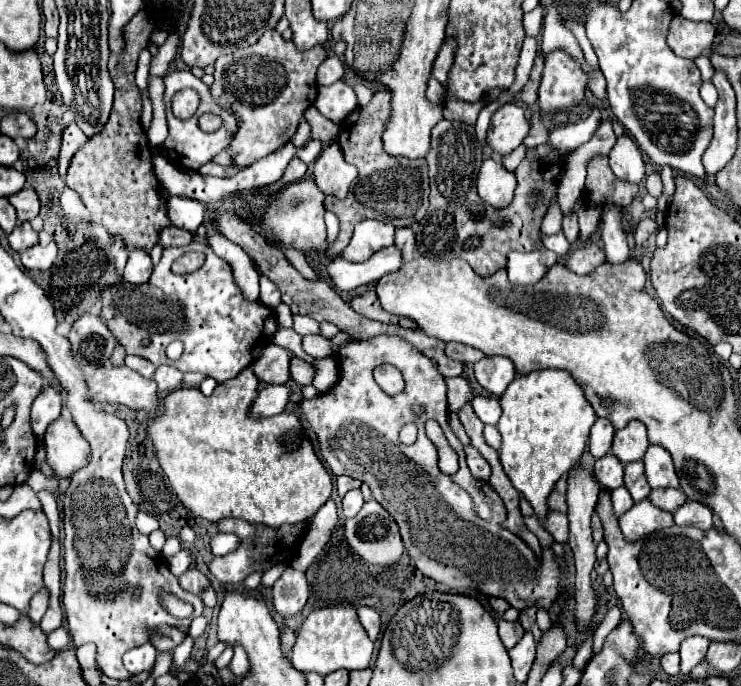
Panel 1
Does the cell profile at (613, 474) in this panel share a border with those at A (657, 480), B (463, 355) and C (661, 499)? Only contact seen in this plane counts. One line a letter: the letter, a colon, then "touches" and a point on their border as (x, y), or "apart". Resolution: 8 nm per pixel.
A: apart
B: apart
C: apart

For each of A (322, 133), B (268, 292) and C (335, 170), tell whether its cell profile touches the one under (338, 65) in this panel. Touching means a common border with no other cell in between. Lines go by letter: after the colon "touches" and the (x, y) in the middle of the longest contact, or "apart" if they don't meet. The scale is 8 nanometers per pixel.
A: apart
B: apart
C: apart

